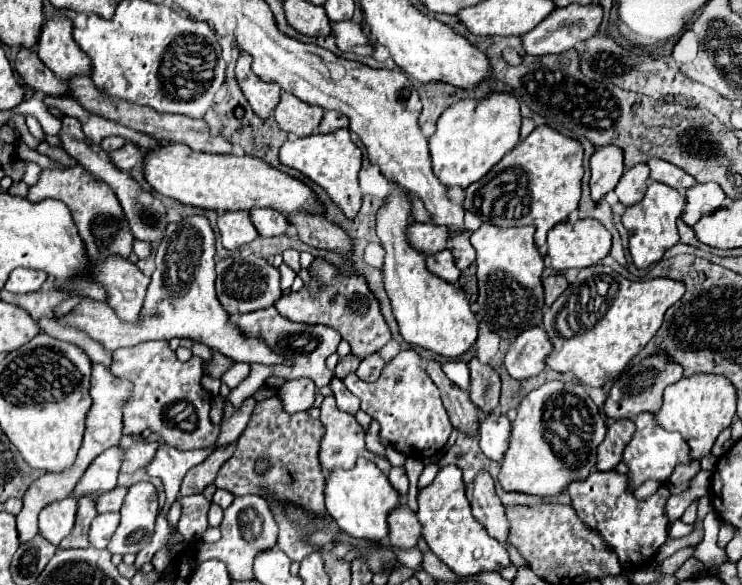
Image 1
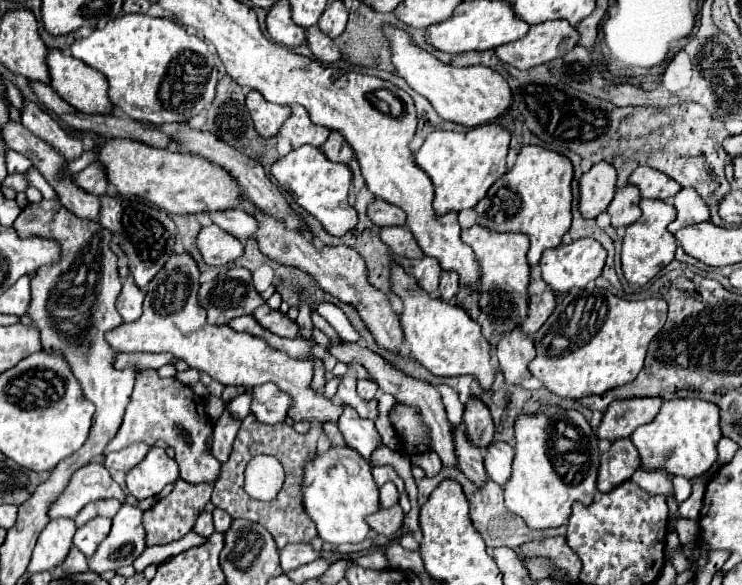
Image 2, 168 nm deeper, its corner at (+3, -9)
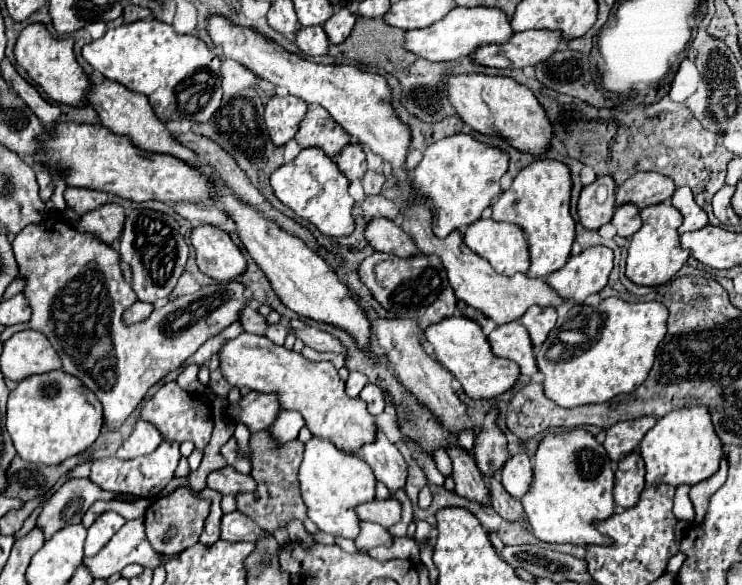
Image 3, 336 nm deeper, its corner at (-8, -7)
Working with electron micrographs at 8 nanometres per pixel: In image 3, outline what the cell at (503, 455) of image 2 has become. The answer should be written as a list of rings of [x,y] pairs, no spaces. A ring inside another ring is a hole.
[[[525,453],[509,457],[505,467],[501,469],[501,483],[513,499],[521,499],[527,493],[527,487],[531,487],[531,479],[533,467]]]

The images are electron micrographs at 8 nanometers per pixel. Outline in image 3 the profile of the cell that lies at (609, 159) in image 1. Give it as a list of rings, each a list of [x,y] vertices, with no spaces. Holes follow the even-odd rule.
[[[599,177],[595,183],[583,187],[577,215],[579,223],[589,229],[597,231],[601,225],[609,223],[615,213],[615,183],[611,177]]]

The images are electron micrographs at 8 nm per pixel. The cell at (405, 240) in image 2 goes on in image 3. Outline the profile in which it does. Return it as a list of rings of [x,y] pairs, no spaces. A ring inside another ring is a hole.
[[[375,217],[365,225],[365,241],[381,253],[391,253],[397,257],[417,255],[417,247],[413,239],[391,219]]]

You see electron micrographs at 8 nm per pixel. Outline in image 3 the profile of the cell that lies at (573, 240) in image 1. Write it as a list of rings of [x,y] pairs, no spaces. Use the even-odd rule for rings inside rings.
[[[597,245],[585,249],[575,257],[569,257],[569,263],[565,263],[563,269],[551,273],[545,281],[563,299],[573,299],[583,305],[589,295],[599,293],[607,285],[611,269],[613,251]]]

